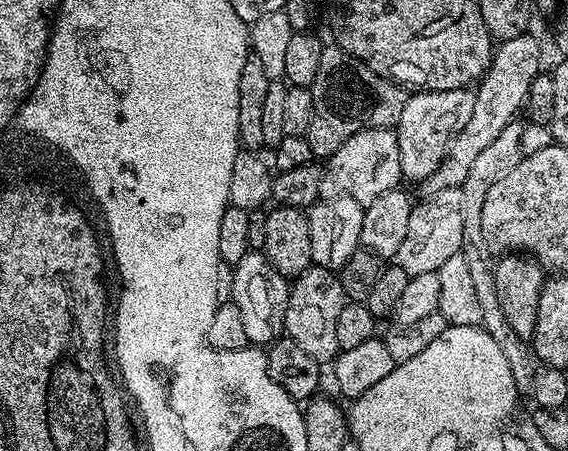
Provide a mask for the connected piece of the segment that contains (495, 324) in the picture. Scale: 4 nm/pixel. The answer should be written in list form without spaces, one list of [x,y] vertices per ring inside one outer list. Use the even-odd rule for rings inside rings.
[[[513,122],[506,126],[506,130],[502,130],[502,134],[498,134],[498,138],[494,138],[494,142],[490,142],[490,146],[486,146],[486,150],[482,150],[482,154],[478,154],[477,161],[470,169],[470,174],[466,174],[466,182],[460,185],[462,190],[462,238],[464,239],[464,247],[462,254],[468,260],[470,266],[470,275],[474,281],[474,290],[478,293],[478,304],[482,306],[482,318],[480,324],[484,331],[490,334],[490,338],[494,338],[494,342],[498,342],[498,350],[502,350],[503,356],[506,358],[506,366],[510,366],[510,374],[514,374],[514,386],[517,393],[521,397],[531,397],[534,390],[534,374],[538,367],[538,361],[530,351],[529,345],[522,339],[518,338],[518,334],[514,334],[514,330],[510,330],[510,326],[506,322],[506,314],[502,314],[502,306],[498,306],[498,290],[494,290],[494,267],[493,253],[488,251],[488,243],[482,234],[482,202],[484,195],[488,193],[488,188],[494,186],[494,182],[506,178],[506,174],[512,173],[518,162],[522,162],[526,155],[526,147],[520,139],[524,136],[524,128],[520,122]]]

